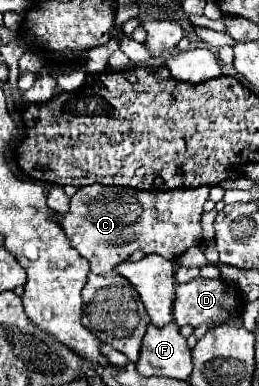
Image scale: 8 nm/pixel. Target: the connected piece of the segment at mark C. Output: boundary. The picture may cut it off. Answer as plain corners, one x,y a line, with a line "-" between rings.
95,183
77,189
69,201
69,211
55,213
53,219
65,231
71,247
89,261
89,269
103,275
139,249
147,255
157,253
175,261
187,249
199,247
203,243
203,203
207,201
209,191
209,185
195,189
141,191
133,187
105,187

